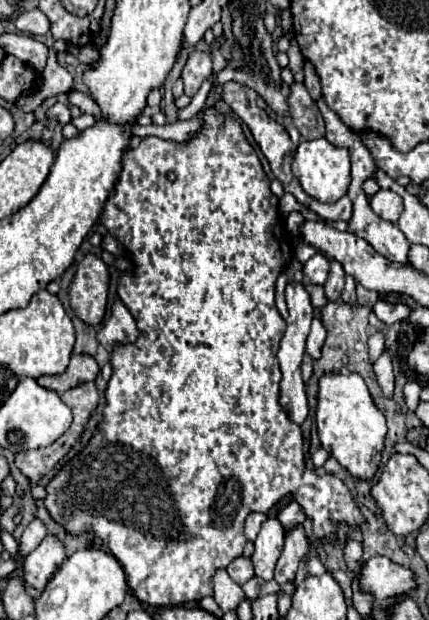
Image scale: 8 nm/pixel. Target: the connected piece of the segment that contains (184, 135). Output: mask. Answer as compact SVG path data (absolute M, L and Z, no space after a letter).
M200 113L190 119L190 121L182 121L182 123L172 123L172 125L148 125L148 127L142 127L142 125L132 125L132 133L134 135L140 135L140 137L148 137L148 135L156 135L156 137L162 137L162 139L170 139L170 141L178 141L178 143L184 143L188 141L192 135L196 135L200 131L200 125L202 125L202 119L200 119Z

